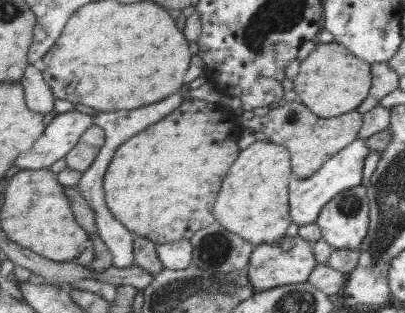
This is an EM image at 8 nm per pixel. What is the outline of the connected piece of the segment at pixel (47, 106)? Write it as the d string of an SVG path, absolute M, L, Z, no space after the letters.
M35 66L28 67L20 85L24 89L28 109L34 109L34 113L40 113L47 118L55 114L54 101L56 98L43 79L43 72Z

